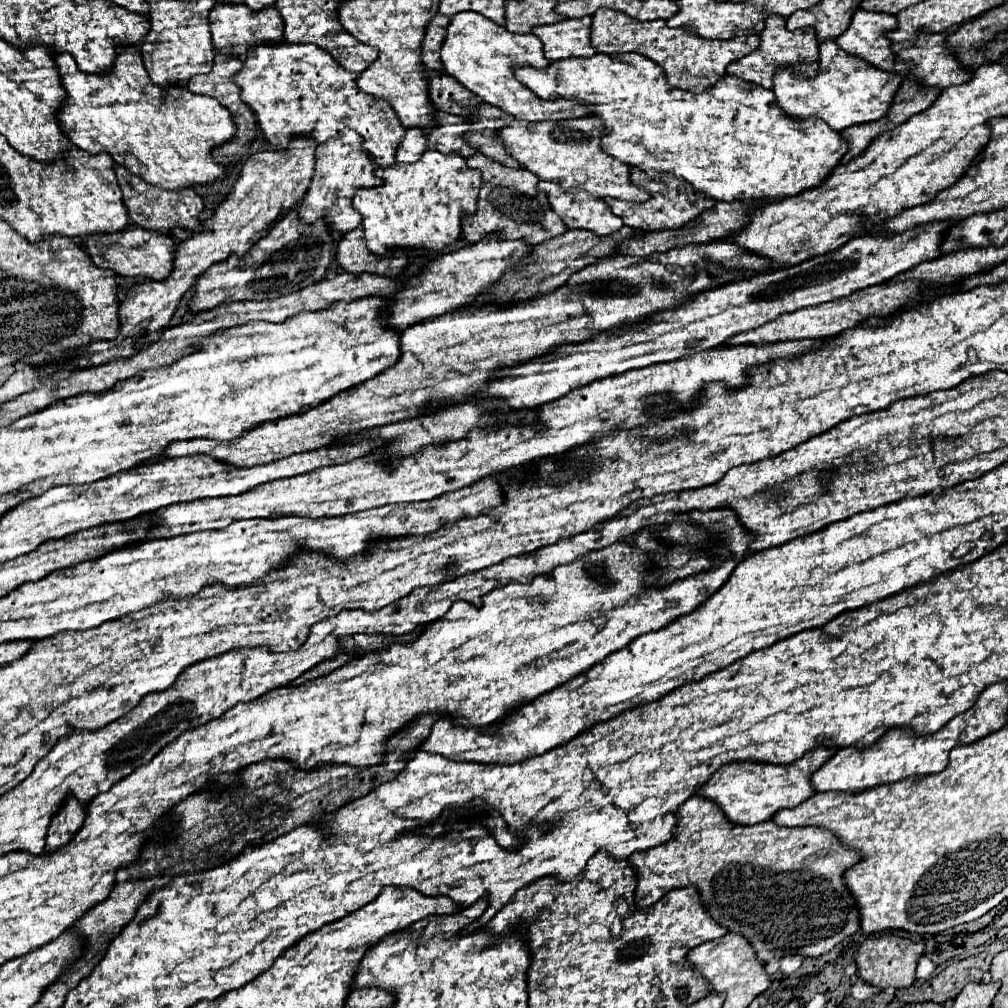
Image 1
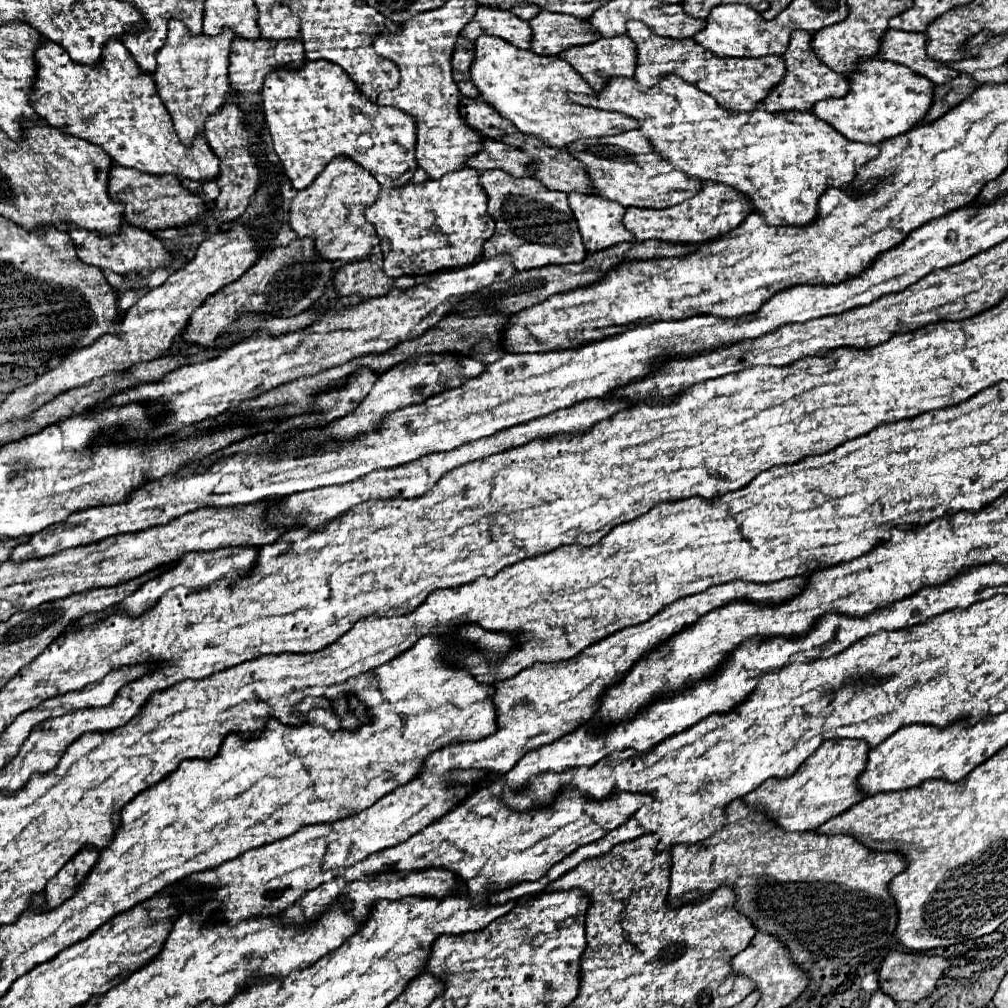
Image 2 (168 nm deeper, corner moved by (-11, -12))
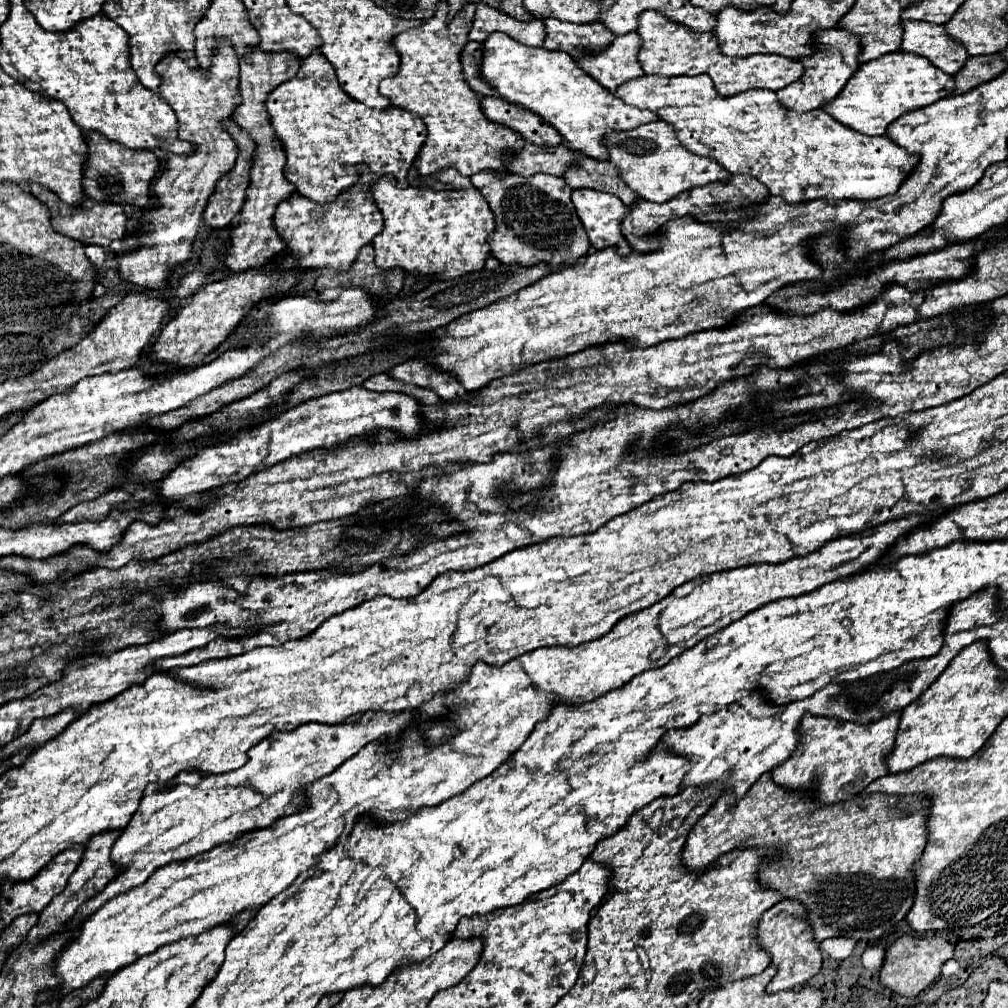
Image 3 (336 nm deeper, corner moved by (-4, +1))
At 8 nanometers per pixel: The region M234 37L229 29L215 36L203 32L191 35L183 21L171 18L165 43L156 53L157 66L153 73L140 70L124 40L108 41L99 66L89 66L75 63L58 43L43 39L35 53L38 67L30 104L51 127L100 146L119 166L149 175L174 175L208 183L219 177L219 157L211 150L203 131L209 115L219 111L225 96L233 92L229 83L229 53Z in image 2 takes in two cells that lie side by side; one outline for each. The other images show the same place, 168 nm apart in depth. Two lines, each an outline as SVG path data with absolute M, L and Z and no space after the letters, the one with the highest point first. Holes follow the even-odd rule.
M174 18L168 21L165 43L156 53L157 66L153 71L153 78L158 97L172 116L176 134L187 146L191 146L198 134L203 134L206 119L215 111L219 111L225 103L225 96L233 92L229 83L229 53L234 37L234 32L229 29L223 29L221 34L215 36L203 32L191 35L183 21Z
M45 39L41 41L35 58L38 67L36 82L30 95L30 104L41 119L47 121L51 127L59 129L66 135L100 146L103 152L110 155L115 164L142 173L155 176L174 175L198 181L200 184L214 181L219 177L219 157L211 150L205 134L198 134L191 146L182 143L174 129L170 112L158 97L153 73L140 70L130 50L127 50L124 40L114 39L106 43L99 66L75 63L58 43Z

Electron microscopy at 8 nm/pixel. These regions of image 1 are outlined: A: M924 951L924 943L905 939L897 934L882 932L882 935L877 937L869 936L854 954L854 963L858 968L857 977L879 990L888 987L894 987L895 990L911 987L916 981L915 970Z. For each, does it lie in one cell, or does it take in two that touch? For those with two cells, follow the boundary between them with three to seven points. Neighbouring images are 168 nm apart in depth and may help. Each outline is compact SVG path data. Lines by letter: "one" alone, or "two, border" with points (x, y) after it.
A: one

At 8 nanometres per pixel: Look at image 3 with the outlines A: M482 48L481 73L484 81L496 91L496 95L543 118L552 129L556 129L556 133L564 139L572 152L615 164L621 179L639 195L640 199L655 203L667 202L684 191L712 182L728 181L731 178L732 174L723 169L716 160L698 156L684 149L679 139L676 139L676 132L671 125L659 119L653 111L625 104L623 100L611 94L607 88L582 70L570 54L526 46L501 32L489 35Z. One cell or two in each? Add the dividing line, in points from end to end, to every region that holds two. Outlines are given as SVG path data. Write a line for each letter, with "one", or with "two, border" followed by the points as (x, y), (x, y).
A: two, border (659, 119), (643, 123), (629, 130), (611, 132), (603, 140), (607, 148), (609, 160)

